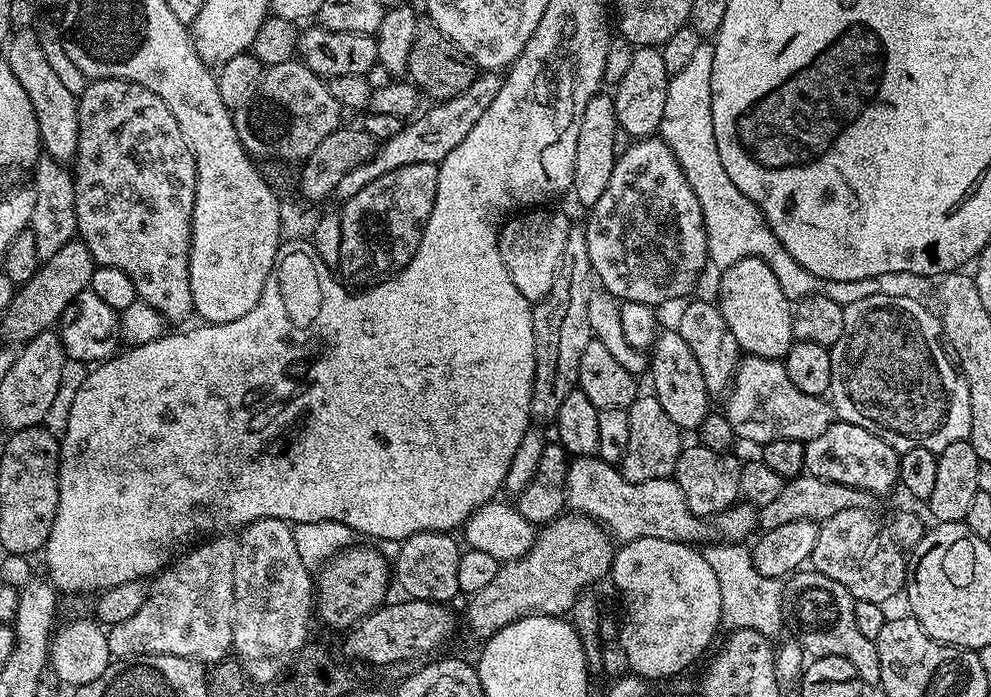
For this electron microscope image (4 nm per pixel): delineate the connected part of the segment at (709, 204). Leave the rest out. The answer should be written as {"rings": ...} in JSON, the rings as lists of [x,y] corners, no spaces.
{"rings":[[[701,42],[698,50],[694,50],[690,63],[682,66],[682,70],[671,73],[670,87],[666,90],[666,110],[662,110],[658,133],[659,139],[670,146],[678,166],[682,166],[682,174],[686,174],[686,182],[690,182],[690,190],[694,190],[694,198],[698,198],[698,206],[702,206],[709,261],[713,265],[716,263],[717,269],[723,270],[747,256],[762,258],[774,270],[790,302],[801,300],[803,296],[819,294],[843,306],[885,291],[885,281],[880,278],[838,282],[810,274],[810,270],[794,262],[782,242],[773,234],[760,212],[760,207],[750,202],[750,198],[746,198],[746,194],[742,194],[742,190],[738,190],[738,186],[730,182],[730,174],[726,174],[722,167],[722,158],[718,158],[718,142],[714,138],[710,90],[713,70],[714,47],[711,43]]]}

